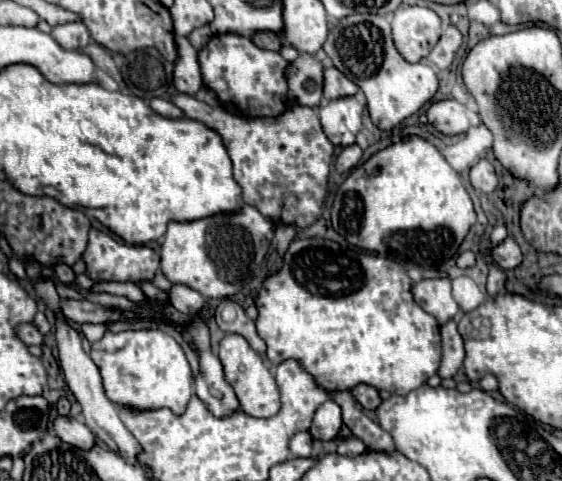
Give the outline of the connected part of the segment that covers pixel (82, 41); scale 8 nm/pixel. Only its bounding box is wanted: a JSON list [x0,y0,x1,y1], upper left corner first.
[52,22,92,50]

